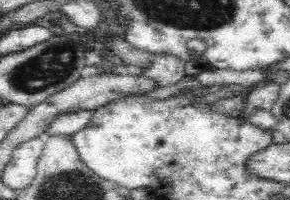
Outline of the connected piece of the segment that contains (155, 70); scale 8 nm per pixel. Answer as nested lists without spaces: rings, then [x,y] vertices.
[[[152,54],[152,65],[143,68],[145,77],[154,80],[155,86],[173,86],[183,79],[185,74],[185,63],[176,56],[168,54]]]

